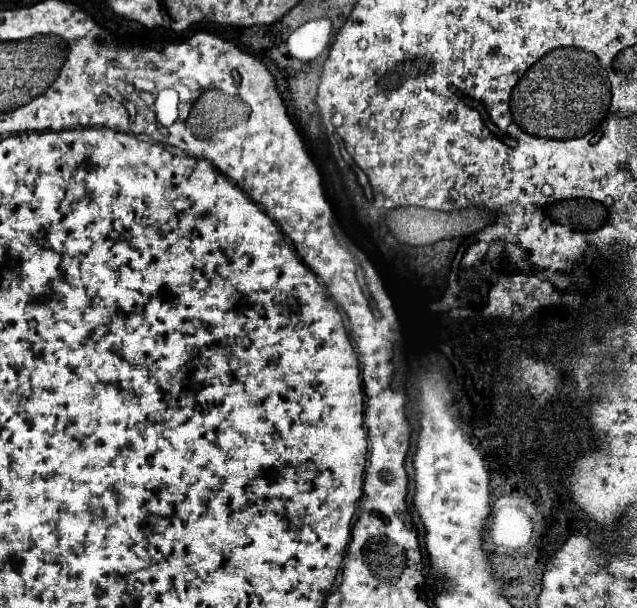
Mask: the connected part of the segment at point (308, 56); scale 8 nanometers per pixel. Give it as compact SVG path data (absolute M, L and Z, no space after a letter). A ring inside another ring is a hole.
M328 18L306 22L298 30L294 30L286 40L288 52L300 62L310 62L326 50L326 46L330 44L330 34L332 24Z

